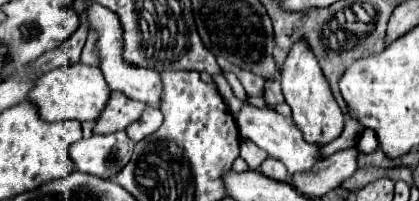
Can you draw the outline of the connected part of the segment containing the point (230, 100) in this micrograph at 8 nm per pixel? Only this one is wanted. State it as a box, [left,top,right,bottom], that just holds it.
[213,75,242,114]

